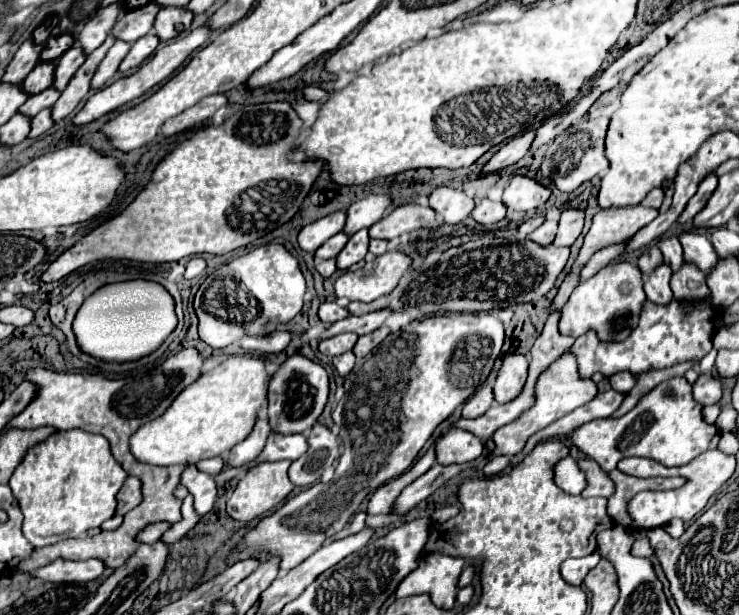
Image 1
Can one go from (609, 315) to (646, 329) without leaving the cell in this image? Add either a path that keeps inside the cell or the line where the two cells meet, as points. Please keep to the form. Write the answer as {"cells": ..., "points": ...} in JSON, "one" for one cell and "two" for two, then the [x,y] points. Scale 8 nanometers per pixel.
{"cells":"two","points":[[577,338],[586,331],[594,330],[597,336],[604,341],[624,341],[632,332],[632,329],[636,328],[639,321],[641,304],[647,300]]}

